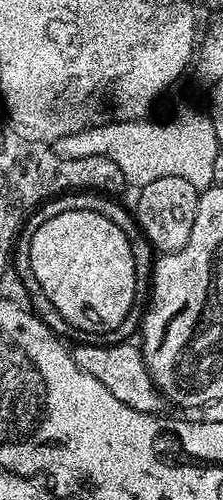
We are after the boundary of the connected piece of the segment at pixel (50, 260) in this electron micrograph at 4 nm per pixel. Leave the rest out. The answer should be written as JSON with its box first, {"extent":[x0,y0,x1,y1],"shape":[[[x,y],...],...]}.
{"extent":[28,210,138,333],"shape":[[[76,210],[65,211],[62,214],[45,216],[45,221],[32,233],[32,238],[28,241],[28,265],[32,268],[32,277],[40,284],[40,289],[44,292],[44,297],[60,312],[60,317],[64,321],[69,321],[76,329],[81,329],[84,333],[112,333],[128,317],[128,312],[132,309],[132,304],[136,301],[138,290],[136,287],[136,268],[134,267],[134,254],[130,251],[130,239],[122,235],[122,230],[118,228],[118,223],[106,219],[106,215],[99,214],[98,211]]]}

